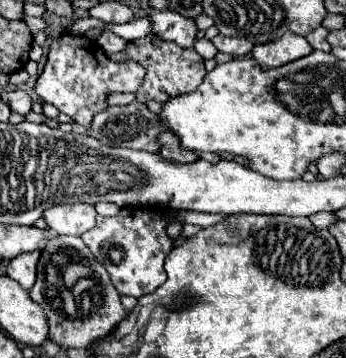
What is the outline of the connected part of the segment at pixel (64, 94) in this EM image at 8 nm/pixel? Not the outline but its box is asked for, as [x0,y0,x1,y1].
[35,34,145,128]

